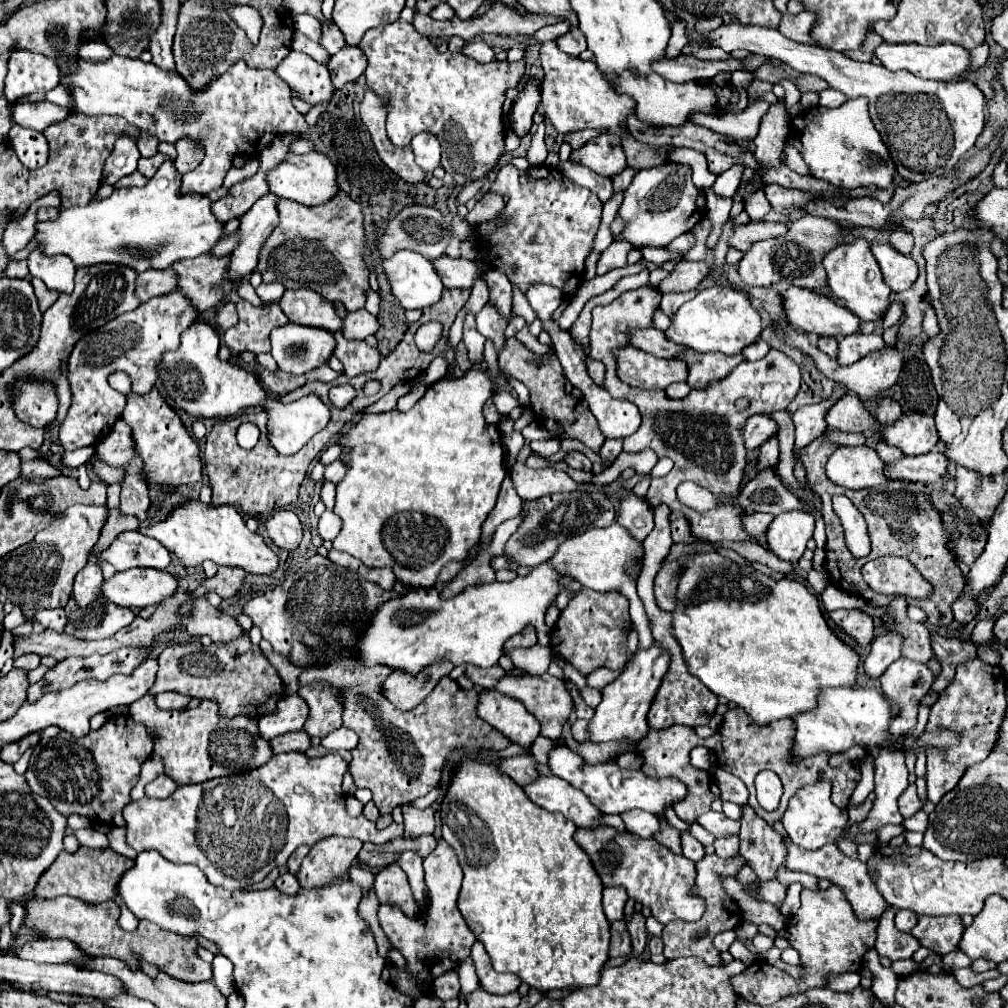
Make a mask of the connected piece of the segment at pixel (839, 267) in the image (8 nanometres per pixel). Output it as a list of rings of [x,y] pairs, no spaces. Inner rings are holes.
[[[853,237],[851,243],[837,245],[823,257],[823,267],[829,275],[829,287],[833,295],[843,303],[847,309],[851,309],[859,319],[873,321],[877,319],[887,307],[889,307],[889,293],[891,289],[885,285],[879,263],[875,261],[871,253],[871,243],[863,237]]]

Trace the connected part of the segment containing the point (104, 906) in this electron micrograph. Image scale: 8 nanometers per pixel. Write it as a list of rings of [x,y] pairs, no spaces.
[[[75,897],[31,899],[27,903],[27,917],[23,923],[51,939],[65,937],[73,943],[79,943],[79,947],[89,955],[115,957],[115,959],[127,961],[127,965],[131,965],[133,971],[139,971],[141,961],[147,961],[147,963],[157,965],[169,977],[175,977],[175,979],[181,979],[187,983],[201,983],[201,981],[213,979],[211,963],[205,963],[197,955],[197,947],[199,947],[197,937],[183,937],[183,935],[167,933],[151,921],[139,921],[137,931],[127,933],[117,925],[119,913],[121,913],[121,907],[115,901],[103,901],[99,905],[89,905]]]

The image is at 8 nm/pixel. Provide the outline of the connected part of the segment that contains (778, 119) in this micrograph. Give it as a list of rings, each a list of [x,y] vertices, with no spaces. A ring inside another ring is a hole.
[[[783,101],[771,105],[767,115],[761,119],[759,133],[755,137],[755,159],[761,167],[781,167],[783,143],[789,135],[789,115],[783,107]]]

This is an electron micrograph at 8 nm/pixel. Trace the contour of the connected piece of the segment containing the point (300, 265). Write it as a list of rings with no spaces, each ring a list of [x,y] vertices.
[[[339,191],[335,201],[307,207],[281,199],[279,225],[261,247],[257,271],[265,283],[283,283],[285,289],[311,289],[327,301],[341,301],[347,311],[365,307],[369,267],[365,263],[365,231],[361,205]]]

